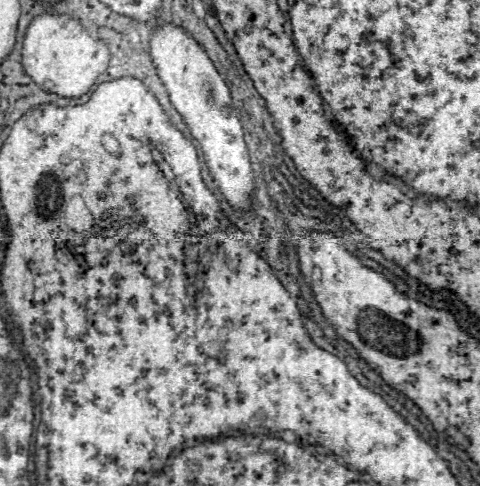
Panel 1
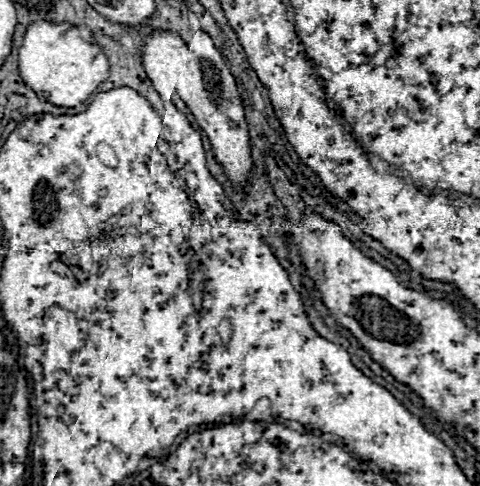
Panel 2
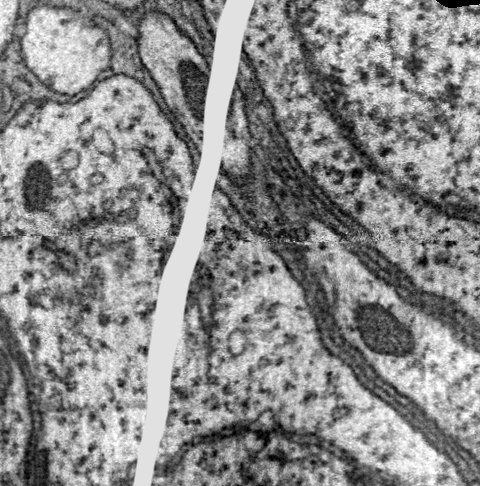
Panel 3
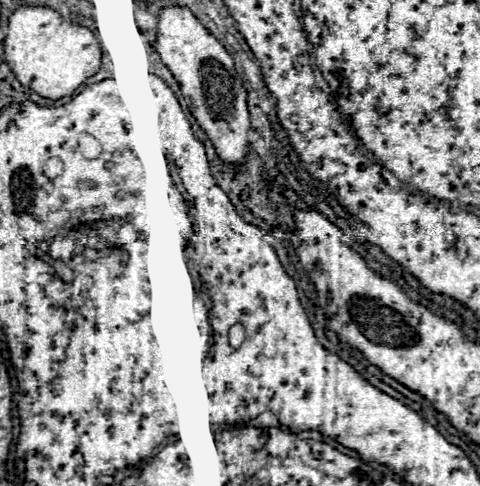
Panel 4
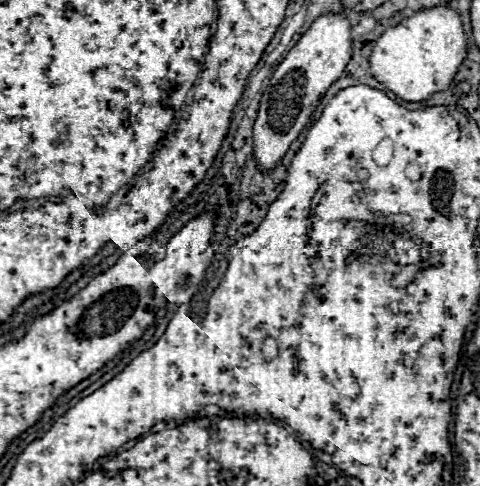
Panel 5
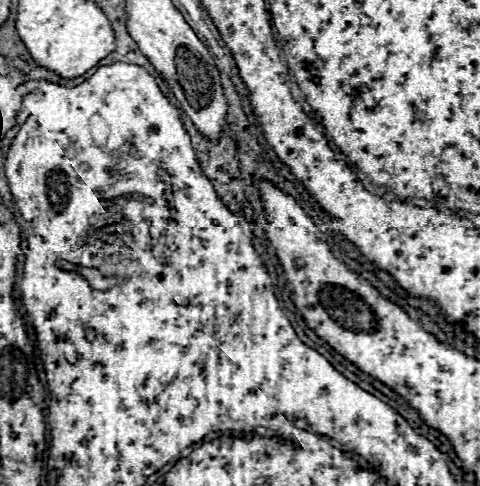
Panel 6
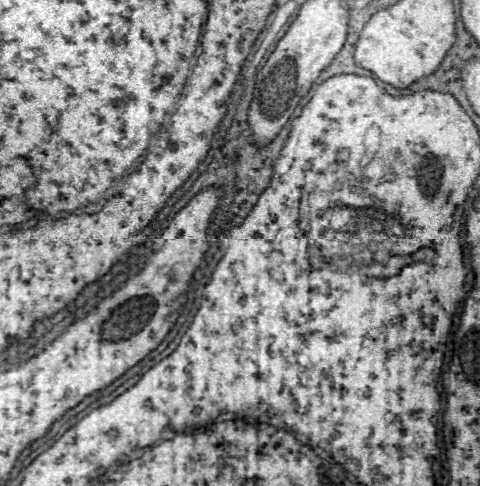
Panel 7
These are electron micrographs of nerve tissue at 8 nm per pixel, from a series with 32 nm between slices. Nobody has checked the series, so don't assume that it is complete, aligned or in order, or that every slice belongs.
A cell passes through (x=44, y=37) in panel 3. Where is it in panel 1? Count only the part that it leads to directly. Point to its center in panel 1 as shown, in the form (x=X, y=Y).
(x=59, y=54)

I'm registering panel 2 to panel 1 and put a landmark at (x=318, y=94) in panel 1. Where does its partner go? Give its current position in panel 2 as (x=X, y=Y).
(x=322, y=83)

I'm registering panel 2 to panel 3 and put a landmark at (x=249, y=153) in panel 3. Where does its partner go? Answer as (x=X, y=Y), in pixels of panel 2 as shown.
(x=245, y=140)

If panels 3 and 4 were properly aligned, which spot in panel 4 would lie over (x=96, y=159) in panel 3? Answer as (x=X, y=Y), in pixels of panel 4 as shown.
(x=85, y=165)

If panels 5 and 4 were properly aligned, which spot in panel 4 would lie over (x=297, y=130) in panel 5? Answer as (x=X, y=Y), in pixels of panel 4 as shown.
(x=202, y=118)

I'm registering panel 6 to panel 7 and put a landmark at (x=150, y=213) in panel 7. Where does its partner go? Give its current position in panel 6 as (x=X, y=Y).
(x=320, y=201)

